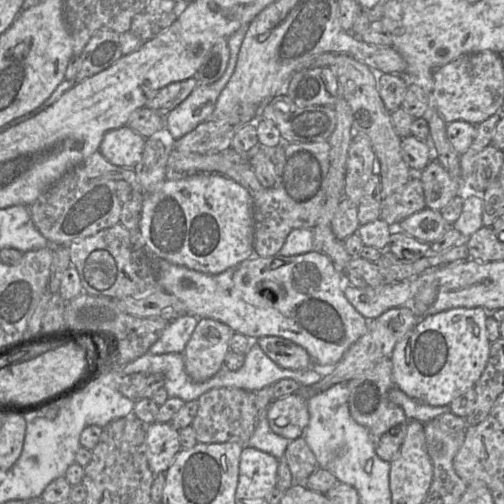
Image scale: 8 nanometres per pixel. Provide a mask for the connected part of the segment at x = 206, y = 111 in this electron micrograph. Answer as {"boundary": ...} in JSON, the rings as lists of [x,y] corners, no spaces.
{"boundary":[[[243,25],[227,38],[230,58],[221,78],[212,84],[198,84],[181,104],[165,116],[165,129],[174,141],[194,130],[199,124],[208,121],[212,115],[221,91],[235,70],[248,26]]]}

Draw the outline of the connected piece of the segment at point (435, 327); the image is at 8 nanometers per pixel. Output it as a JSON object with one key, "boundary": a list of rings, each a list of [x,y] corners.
{"boundary":[[[458,307],[421,318],[418,323],[399,340],[390,356],[394,387],[407,396],[431,406],[448,406],[455,398],[473,388],[481,377],[490,354],[486,320],[489,312],[482,307]]]}

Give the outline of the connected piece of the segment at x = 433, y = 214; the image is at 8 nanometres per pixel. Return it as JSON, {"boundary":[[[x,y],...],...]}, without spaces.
{"boundary":[[[427,207],[403,219],[397,226],[407,235],[428,244],[440,239],[449,227],[440,211]]]}

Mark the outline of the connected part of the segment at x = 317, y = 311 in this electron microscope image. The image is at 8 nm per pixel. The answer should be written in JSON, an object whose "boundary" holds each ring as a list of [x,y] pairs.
{"boundary":[[[320,251],[295,256],[254,255],[216,275],[198,272],[157,258],[153,258],[153,268],[159,286],[182,302],[185,313],[199,319],[220,321],[248,338],[279,336],[290,340],[303,347],[311,356],[314,366],[320,369],[335,366],[368,330],[369,320],[363,317],[344,295],[342,272]]]}

